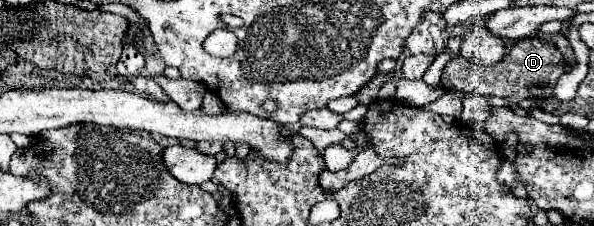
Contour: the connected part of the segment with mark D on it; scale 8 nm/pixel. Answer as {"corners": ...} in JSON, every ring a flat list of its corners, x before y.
{"corners":[[532,35,518,43,512,43,510,51,502,57,502,61,492,67,478,67,460,57,450,59,442,71,442,87,464,93,496,95,512,103,520,103,522,99,548,97,562,73,564,73,564,63,558,47,552,41,542,41,538,35]]}

